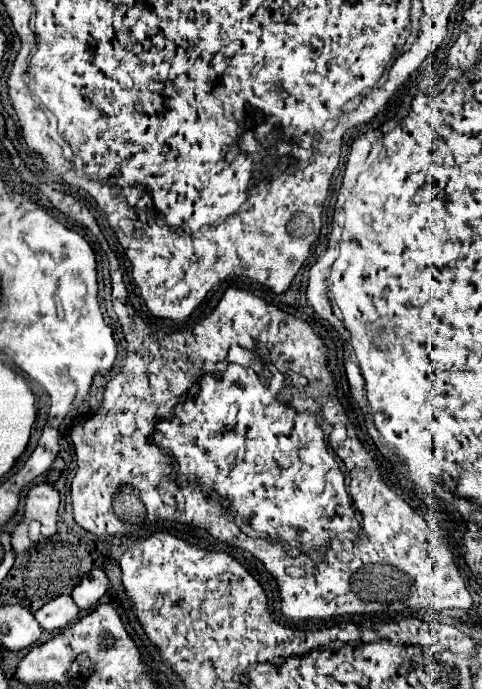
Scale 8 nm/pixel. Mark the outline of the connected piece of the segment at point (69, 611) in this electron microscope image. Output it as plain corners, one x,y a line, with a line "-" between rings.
68,594
52,598
48,604
44,604
40,610
34,612
40,628
48,632
66,628
78,614
80,614
80,608
74,604
72,596

